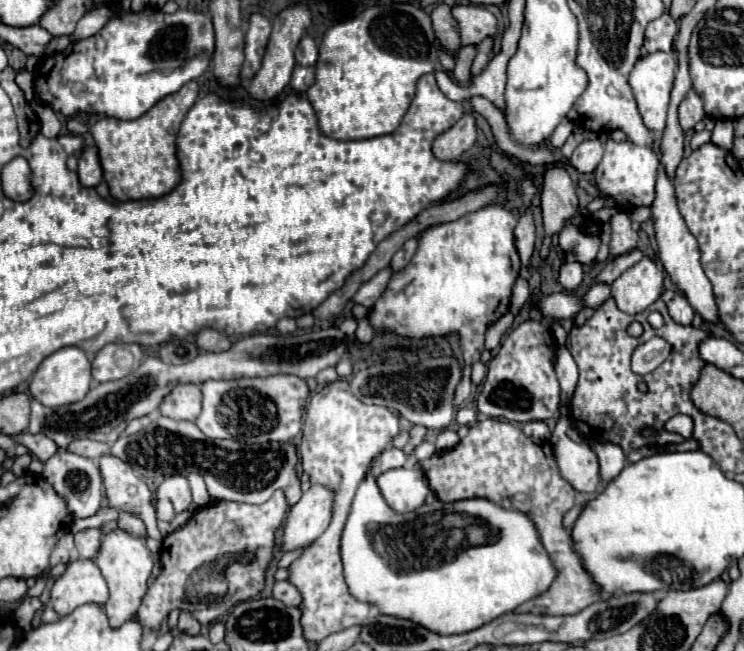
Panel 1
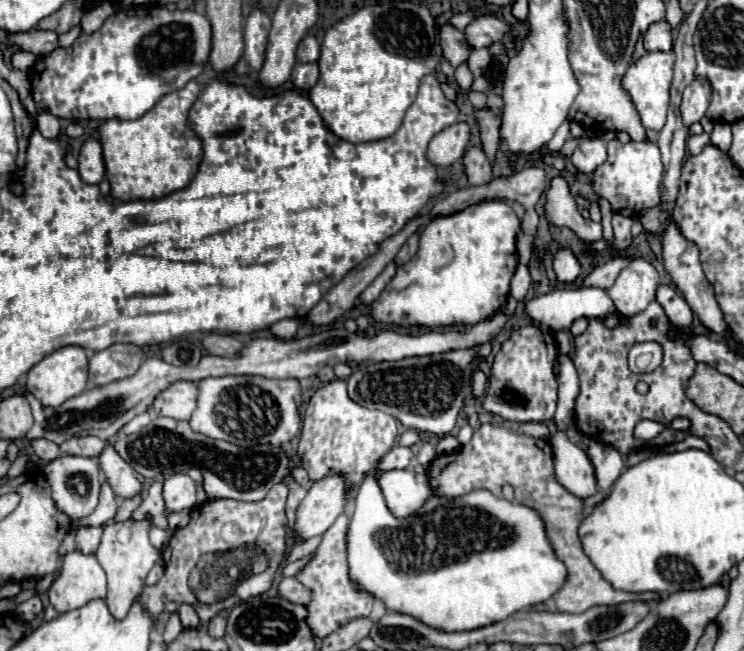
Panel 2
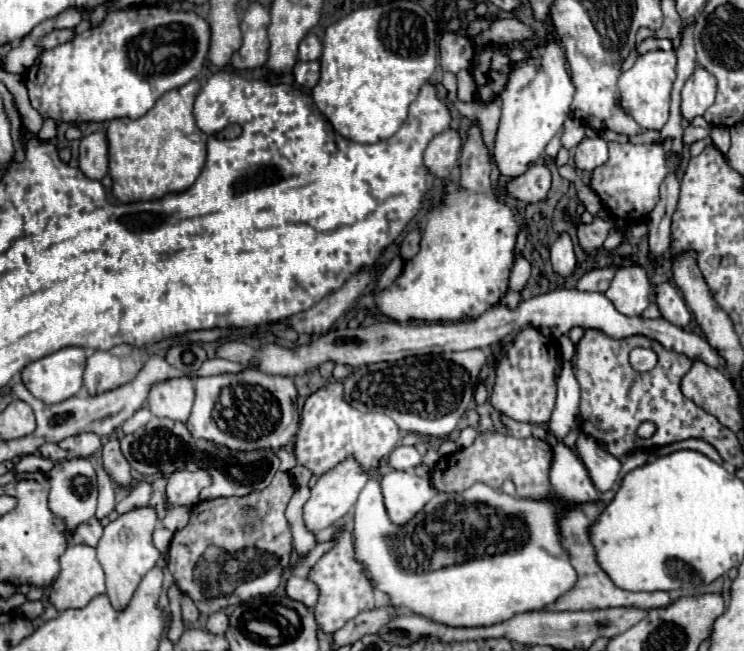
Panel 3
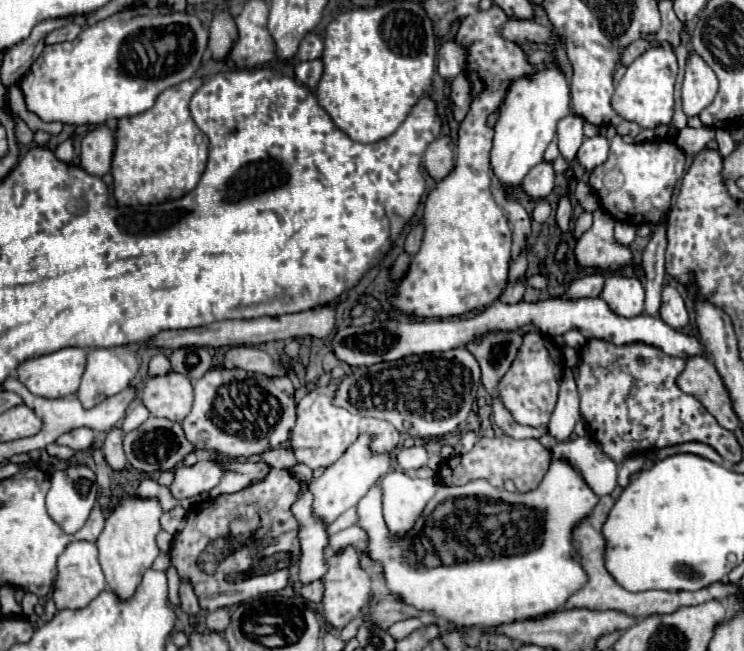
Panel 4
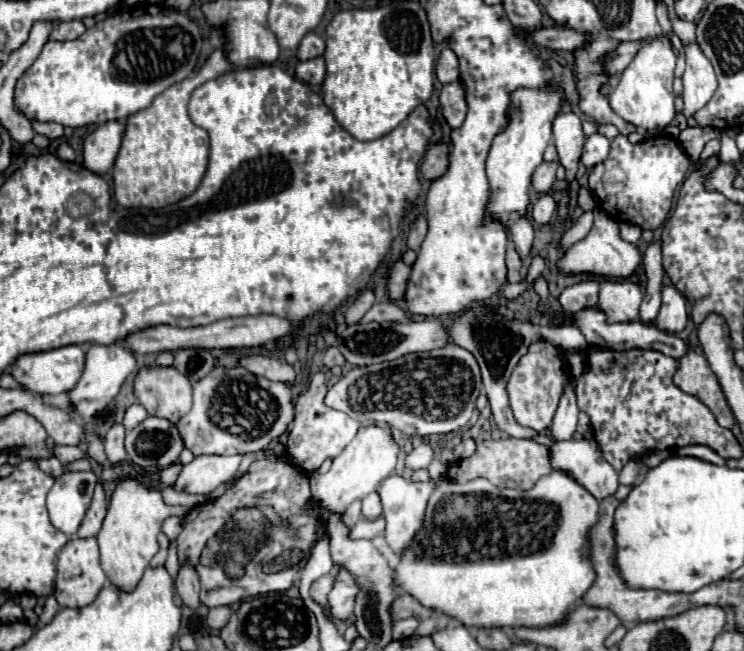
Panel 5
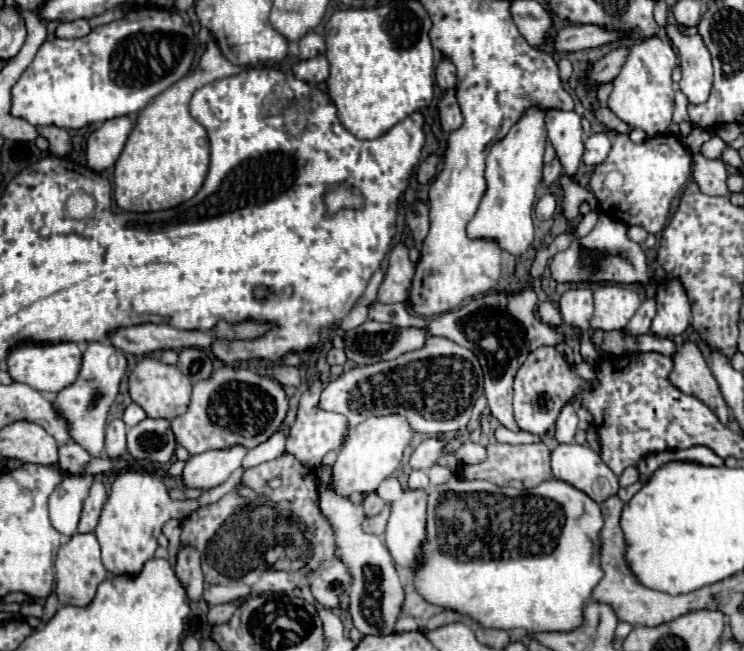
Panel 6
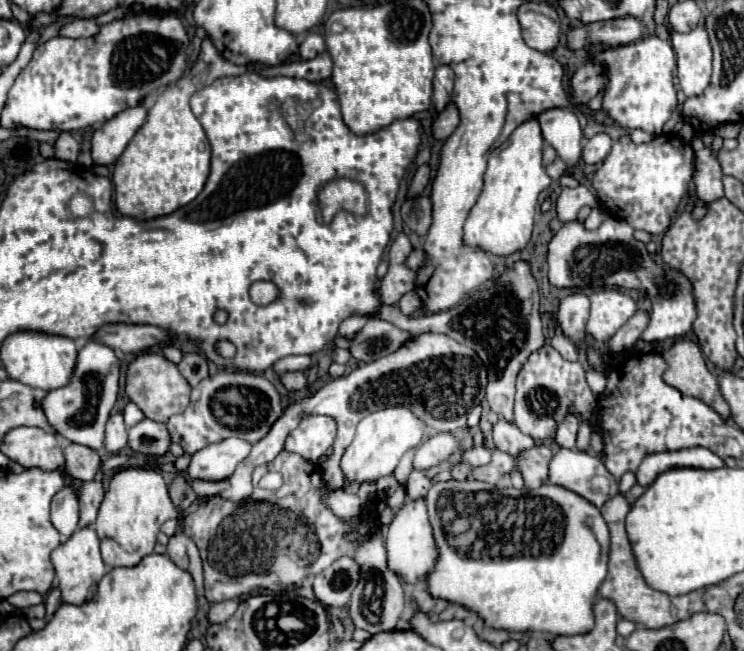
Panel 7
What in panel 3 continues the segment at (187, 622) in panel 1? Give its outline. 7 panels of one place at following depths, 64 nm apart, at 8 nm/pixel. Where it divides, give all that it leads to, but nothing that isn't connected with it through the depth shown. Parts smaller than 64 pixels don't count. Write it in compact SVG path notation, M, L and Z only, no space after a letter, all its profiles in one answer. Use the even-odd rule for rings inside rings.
M182 594L182 618L184 622L196 622L200 616L194 600L188 594Z

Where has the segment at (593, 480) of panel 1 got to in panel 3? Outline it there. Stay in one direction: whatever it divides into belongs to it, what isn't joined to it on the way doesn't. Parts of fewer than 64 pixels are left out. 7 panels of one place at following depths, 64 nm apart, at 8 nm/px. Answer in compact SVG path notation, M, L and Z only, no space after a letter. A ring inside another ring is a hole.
M556 444L554 448L554 460L552 460L552 468L550 468L550 496L546 498L518 498L518 496L508 496L502 490L494 490L488 484L474 484L464 492L438 492L408 524L404 526L394 526L388 516L386 516L386 508L382 502L382 490L376 478L368 480L368 484L364 486L364 490L360 492L360 498L356 502L354 508L354 548L356 548L356 558L364 564L368 564L368 576L376 582L376 586L386 592L390 596L390 602L398 608L408 608L416 614L422 614L430 620L448 624L448 626L492 626L504 620L510 620L514 614L522 614L522 612L532 612L532 610L544 610L546 606L554 604L560 596L564 596L564 592L572 590L576 584L576 570L572 568L568 554L564 552L562 546L562 536L560 536L560 516L564 512L568 512L570 508L578 506L578 504L586 504L586 502L596 502L600 498L598 490L592 486L588 472L584 468L584 464L580 462L580 458L576 456L576 452L564 444Z

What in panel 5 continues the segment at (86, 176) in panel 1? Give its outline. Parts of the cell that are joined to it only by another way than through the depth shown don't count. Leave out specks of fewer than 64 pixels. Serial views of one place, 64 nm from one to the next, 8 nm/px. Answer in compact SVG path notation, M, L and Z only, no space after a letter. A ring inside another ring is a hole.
M112 120L98 126L84 140L84 166L96 174L104 174L112 168L124 136L124 122Z

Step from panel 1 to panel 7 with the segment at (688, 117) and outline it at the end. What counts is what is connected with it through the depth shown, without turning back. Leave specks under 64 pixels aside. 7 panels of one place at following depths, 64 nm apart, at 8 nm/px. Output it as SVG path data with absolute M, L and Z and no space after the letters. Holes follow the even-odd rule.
M670 23L666 28L678 58L680 90L686 96L696 96L710 84L712 74L712 46L708 44L708 32L704 32L704 24L698 24L688 34L674 32Z

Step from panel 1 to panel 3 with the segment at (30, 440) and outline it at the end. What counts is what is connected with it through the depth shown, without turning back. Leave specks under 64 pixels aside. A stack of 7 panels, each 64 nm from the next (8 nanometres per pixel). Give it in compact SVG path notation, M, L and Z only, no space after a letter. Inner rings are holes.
M44 444L44 446L40 448L40 454L42 454L44 458L54 460L54 462L62 462L62 460L68 458L68 452L62 450L58 444Z

